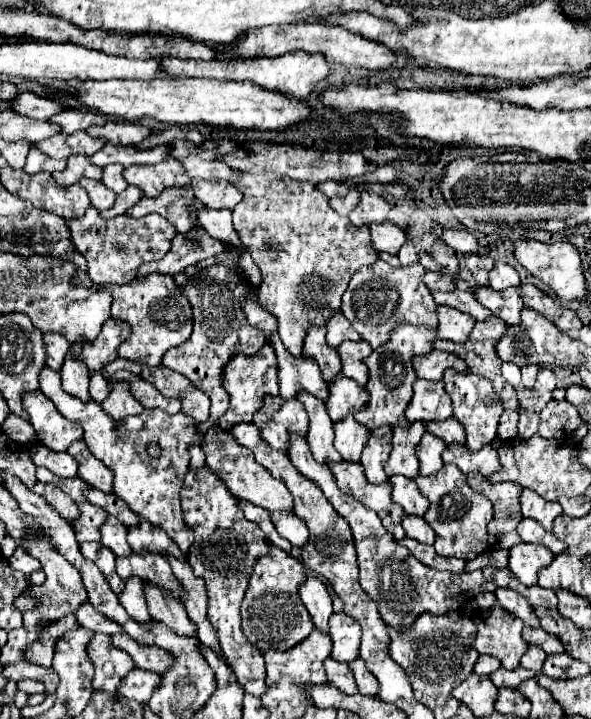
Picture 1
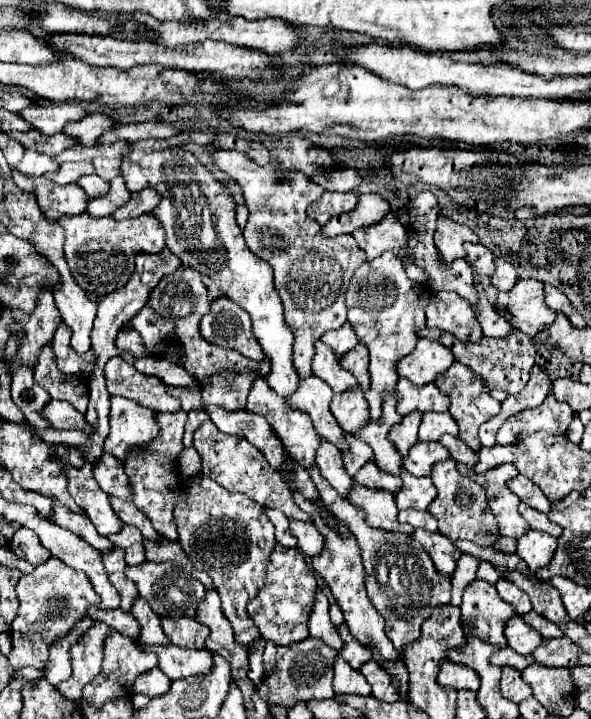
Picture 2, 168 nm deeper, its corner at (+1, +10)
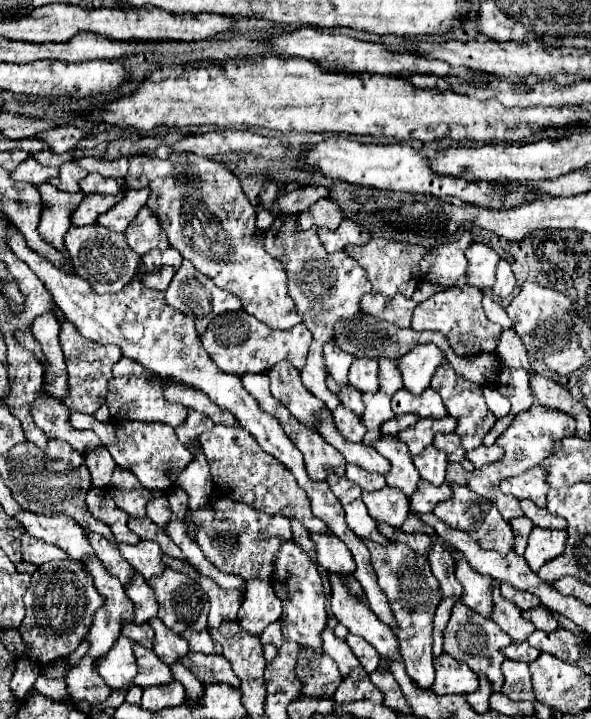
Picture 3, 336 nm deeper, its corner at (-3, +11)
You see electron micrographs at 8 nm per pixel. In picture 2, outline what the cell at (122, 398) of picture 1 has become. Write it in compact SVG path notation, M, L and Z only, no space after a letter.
M112 397L110 433L104 441L104 453L124 463L130 451L146 451L146 443L152 443L158 433L160 427L156 425L152 409L144 409L124 397Z

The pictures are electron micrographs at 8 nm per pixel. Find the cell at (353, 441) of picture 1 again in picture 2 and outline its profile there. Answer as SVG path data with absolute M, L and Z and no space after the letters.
M346 435L346 441L350 443L350 451L342 453L344 467L346 467L346 473L354 477L356 471L362 469L368 461L374 461L374 457L372 457L372 449L364 441L356 439L354 435Z

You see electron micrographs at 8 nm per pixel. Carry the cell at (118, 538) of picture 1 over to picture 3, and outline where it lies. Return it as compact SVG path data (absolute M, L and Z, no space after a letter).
M140 540L138 544L118 544L118 550L146 580L158 576L158 572L166 568L162 560L162 550L152 540Z

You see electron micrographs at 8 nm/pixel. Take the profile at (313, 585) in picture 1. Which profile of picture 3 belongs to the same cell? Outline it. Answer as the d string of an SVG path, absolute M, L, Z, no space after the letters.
M328 626L322 630L322 642L324 642L324 652L334 658L334 662L338 664L342 676L348 676L350 668L354 668L354 666L360 664L360 662L356 660L356 656L352 654L352 650L348 648L346 640L340 640L340 638L334 634L334 630L330 630Z

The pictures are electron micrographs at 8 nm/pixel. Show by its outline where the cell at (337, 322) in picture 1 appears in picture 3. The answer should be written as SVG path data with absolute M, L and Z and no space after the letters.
M330 340L328 344L324 344L324 362L326 362L326 370L332 374L332 378L338 384L348 382L348 368L354 362L354 354L340 350L334 340Z

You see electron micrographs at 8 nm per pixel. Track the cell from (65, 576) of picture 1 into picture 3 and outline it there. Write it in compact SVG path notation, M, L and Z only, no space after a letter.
M60 560L40 566L32 574L32 582L24 594L26 616L22 620L24 630L20 630L20 636L28 648L28 658L38 666L46 666L52 660L74 652L80 640L88 634L94 612L102 604L104 596L96 592L92 578L84 572L80 562Z

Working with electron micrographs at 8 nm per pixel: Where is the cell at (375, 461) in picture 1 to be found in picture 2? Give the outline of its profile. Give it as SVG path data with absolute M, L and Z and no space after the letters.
M376 463L364 465L364 467L356 473L354 481L356 481L358 485L370 487L370 489L390 491L392 495L396 495L396 489L400 489L400 477L392 477L392 475L380 471L380 469L376 467Z

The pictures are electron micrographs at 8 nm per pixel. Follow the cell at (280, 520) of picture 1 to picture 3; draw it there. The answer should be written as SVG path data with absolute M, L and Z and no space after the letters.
M310 534L310 540L316 544L316 562L328 572L348 572L352 574L356 564L352 560L352 554L332 534Z

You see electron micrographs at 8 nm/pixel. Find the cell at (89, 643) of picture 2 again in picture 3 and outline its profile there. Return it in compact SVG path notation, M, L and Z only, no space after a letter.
M118 636L106 656L96 660L96 672L110 688L128 688L136 676L136 660L132 656L132 642Z

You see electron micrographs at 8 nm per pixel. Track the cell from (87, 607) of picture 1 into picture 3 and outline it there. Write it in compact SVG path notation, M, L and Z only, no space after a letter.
M122 622L122 636L128 636L130 640L152 648L152 628L150 628L150 624Z

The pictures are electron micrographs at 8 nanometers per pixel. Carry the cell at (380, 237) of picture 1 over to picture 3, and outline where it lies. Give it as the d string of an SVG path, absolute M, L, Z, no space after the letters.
M372 238L362 246L348 246L346 252L356 258L368 272L368 280L376 292L386 296L394 296L396 292L404 296L412 296L416 284L420 280L420 260L426 254L426 248L420 244L400 242L400 240L386 240L386 238Z

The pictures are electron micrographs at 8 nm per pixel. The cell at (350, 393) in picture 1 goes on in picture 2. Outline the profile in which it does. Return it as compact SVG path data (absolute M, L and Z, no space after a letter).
M360 387L334 395L330 411L344 429L344 433L356 435L356 429L362 429L368 423L368 403L364 401L364 393Z

